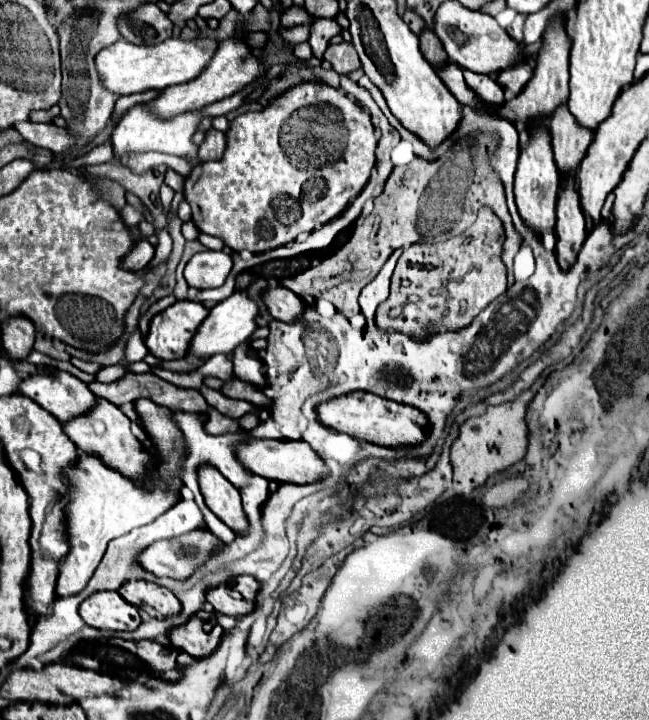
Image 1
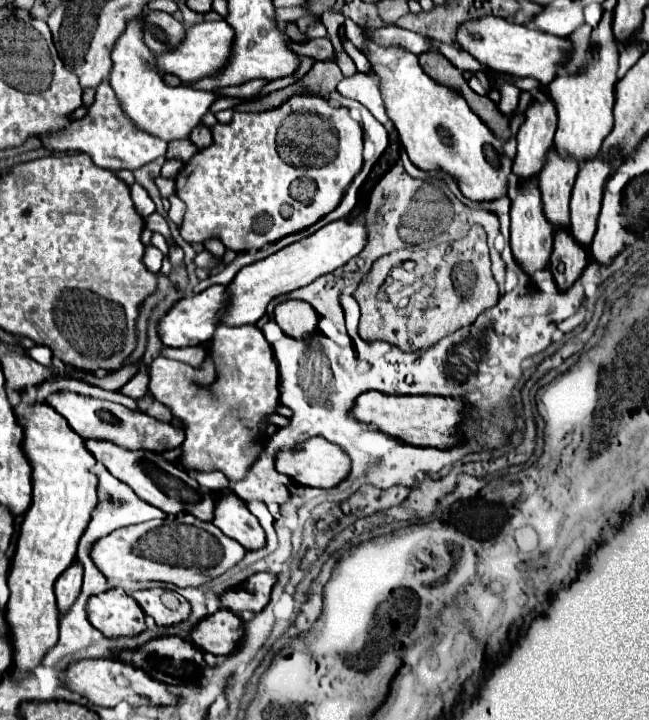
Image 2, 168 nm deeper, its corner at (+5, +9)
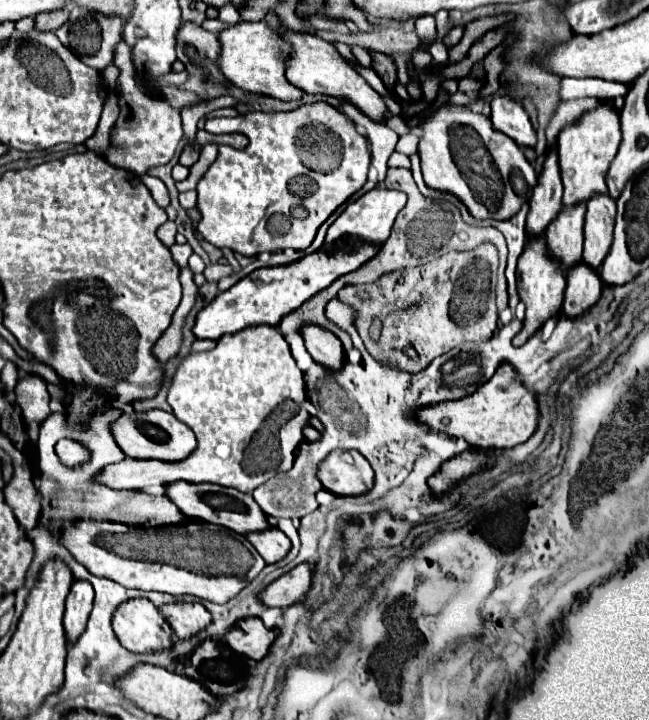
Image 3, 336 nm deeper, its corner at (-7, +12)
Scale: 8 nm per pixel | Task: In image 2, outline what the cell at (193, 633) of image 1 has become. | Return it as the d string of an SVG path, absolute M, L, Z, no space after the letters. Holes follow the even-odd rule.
M220 609L212 619L204 619L204 623L192 631L192 641L212 655L232 655L242 639L244 623L228 609Z

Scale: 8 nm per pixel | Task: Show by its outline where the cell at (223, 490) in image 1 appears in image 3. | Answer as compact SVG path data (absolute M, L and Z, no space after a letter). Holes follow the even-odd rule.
M274 526L266 528L264 532L250 532L246 538L260 552L260 556L266 560L266 564L274 564L274 562L282 560L292 546L288 536Z

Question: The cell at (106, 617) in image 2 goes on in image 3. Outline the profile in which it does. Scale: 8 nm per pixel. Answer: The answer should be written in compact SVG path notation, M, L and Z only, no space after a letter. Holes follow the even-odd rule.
M132 598L120 604L112 616L112 628L130 652L152 652L172 644L170 624L146 598Z

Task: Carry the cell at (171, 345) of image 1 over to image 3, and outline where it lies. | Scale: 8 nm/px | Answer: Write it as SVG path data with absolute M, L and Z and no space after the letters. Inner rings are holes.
M362 244L362 246L354 246L354 248L344 248L344 250L338 248L332 254L324 254L318 250L318 252L308 254L302 260L292 262L288 266L258 268L250 276L236 282L226 292L220 292L210 304L206 304L196 316L192 334L196 338L218 340L222 334L232 334L246 326L256 326L256 324L276 326L284 314L296 310L300 304L304 304L316 292L330 286L336 278L360 268L376 252L378 252L378 246Z

